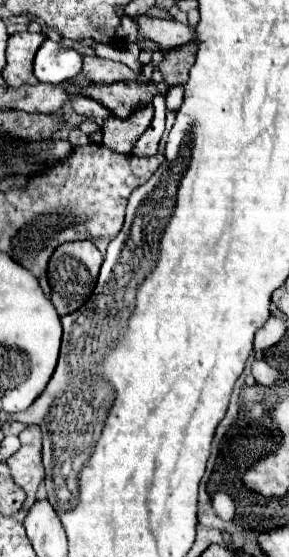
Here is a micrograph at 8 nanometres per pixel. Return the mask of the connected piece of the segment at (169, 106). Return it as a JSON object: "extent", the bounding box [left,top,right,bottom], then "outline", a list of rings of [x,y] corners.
{"extent":[166,87,184,111],"outline":[[[172,87],[170,93],[166,95],[166,111],[176,111],[182,103],[182,95],[184,95],[184,87]]]}

